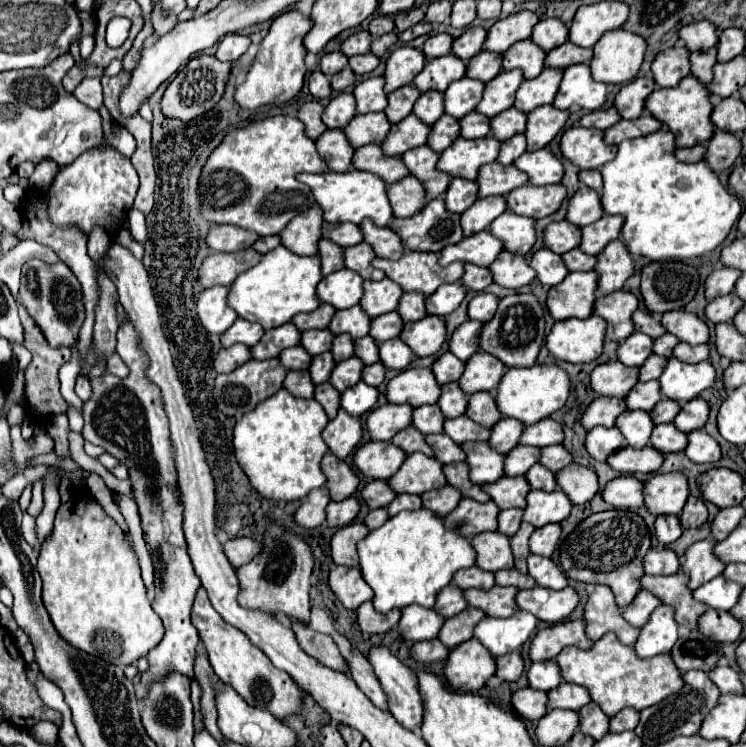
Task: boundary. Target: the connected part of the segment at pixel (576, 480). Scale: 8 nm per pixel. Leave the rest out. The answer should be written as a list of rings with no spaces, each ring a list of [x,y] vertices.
[[[571,463],[557,471],[557,483],[567,493],[573,505],[583,505],[593,499],[593,495],[599,491],[597,473],[589,467]]]

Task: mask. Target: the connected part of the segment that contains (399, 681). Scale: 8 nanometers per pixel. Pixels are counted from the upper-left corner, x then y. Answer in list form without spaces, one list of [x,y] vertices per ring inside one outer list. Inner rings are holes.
[[[371,645],[367,649],[367,659],[389,699],[389,711],[403,727],[413,731],[423,717],[423,703],[417,691],[415,673],[381,645]]]

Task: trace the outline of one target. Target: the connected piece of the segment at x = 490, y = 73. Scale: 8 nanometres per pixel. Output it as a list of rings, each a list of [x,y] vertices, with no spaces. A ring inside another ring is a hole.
[[[481,51],[467,63],[467,77],[483,83],[495,79],[503,71],[503,55],[493,51]]]

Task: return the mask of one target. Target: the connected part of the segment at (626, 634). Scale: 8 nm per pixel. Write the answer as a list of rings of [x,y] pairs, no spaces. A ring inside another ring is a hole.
[[[597,585],[589,595],[585,605],[585,621],[587,621],[587,637],[597,641],[605,633],[617,633],[619,641],[625,645],[633,645],[641,633],[639,627],[633,627],[625,621],[621,609],[615,605],[615,595],[607,585]]]

